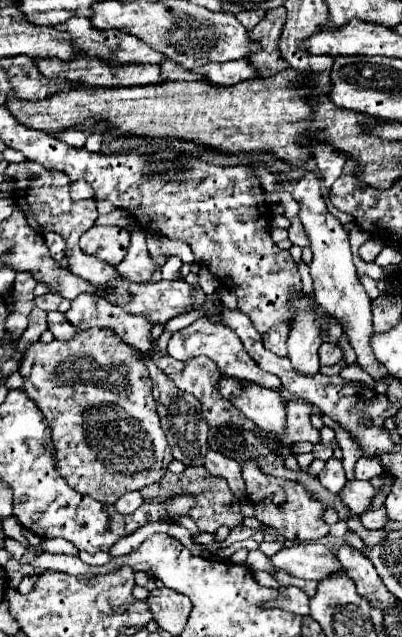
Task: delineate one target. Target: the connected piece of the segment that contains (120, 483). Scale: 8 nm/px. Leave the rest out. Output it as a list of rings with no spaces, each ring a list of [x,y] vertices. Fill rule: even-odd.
[[[79,330],[69,342],[53,340],[49,344],[31,344],[19,372],[25,378],[25,394],[39,406],[51,426],[55,470],[59,470],[59,476],[67,480],[73,490],[103,504],[115,504],[123,494],[141,490],[143,486],[155,484],[163,478],[173,456],[159,424],[147,366],[135,346],[129,346],[113,330]]]

